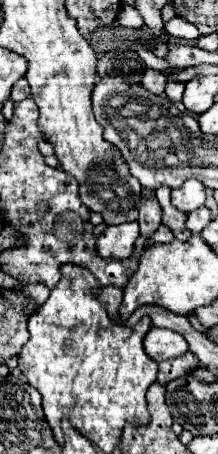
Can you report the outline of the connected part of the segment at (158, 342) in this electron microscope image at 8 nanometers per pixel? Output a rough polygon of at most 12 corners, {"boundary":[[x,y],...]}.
{"boundary":[[152,326],[144,350],[152,360],[186,354],[184,336]]}

